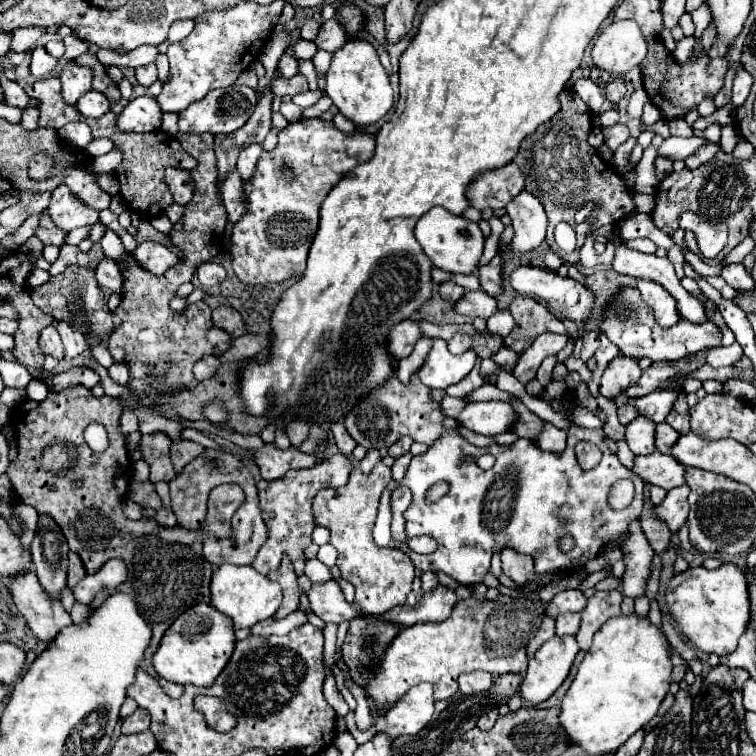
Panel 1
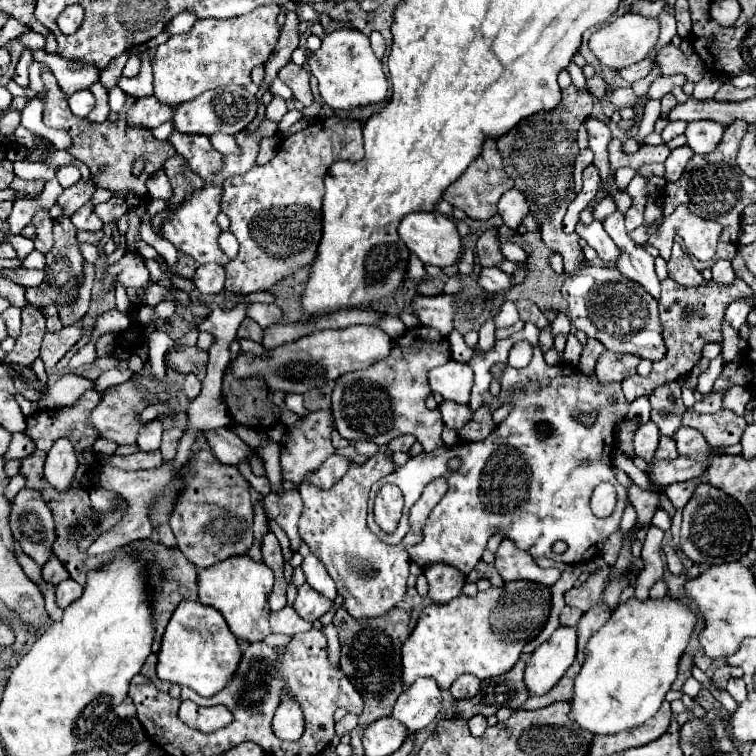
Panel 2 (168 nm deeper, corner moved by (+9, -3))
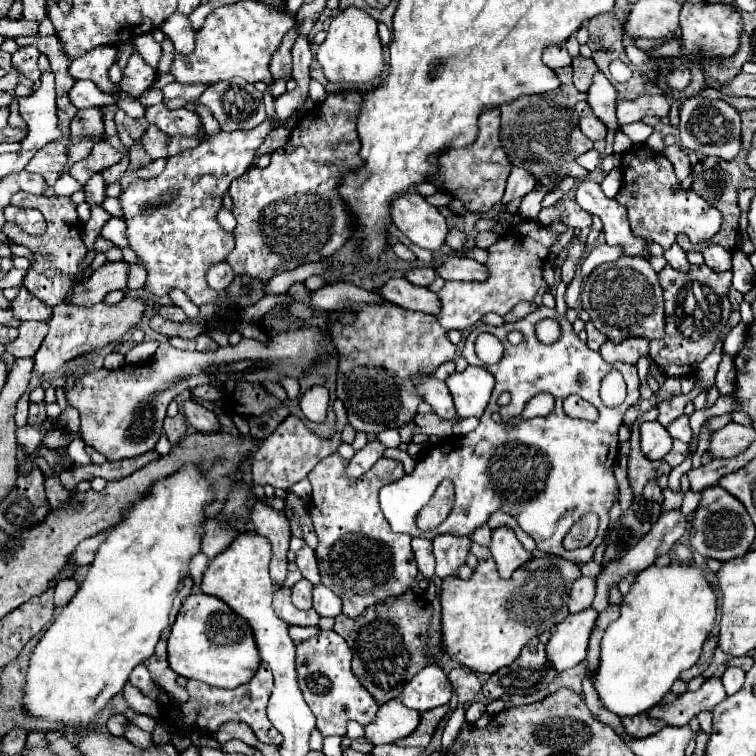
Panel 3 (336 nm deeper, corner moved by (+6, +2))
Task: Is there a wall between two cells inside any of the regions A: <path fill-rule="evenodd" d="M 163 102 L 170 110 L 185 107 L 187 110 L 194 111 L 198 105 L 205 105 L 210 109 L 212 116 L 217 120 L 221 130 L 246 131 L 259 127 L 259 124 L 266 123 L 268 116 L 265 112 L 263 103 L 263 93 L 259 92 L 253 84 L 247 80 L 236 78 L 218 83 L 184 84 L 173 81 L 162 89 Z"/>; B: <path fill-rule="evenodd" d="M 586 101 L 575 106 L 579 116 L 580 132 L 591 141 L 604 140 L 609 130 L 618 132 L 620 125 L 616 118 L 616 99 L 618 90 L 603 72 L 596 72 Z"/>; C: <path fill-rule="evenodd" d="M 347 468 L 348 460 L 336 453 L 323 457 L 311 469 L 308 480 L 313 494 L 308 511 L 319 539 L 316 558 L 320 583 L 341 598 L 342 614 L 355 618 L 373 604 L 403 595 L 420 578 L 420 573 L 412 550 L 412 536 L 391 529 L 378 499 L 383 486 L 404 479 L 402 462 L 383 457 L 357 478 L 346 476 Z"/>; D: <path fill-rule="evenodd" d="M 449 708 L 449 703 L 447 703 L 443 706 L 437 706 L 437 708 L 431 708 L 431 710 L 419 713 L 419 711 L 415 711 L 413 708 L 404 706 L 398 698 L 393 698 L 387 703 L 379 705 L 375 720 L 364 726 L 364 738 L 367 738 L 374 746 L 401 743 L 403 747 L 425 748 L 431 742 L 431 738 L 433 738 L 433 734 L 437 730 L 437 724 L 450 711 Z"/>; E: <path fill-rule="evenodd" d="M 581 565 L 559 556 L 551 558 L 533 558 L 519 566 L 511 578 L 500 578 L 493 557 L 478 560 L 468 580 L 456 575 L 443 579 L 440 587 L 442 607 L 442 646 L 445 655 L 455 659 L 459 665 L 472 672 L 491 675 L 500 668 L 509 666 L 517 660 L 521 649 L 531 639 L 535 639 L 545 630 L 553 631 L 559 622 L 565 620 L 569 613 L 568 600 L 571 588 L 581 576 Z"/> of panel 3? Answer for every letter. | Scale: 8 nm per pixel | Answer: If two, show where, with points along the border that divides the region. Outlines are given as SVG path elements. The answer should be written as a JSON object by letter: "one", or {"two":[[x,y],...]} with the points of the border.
{"A":{"two":[[210,83],[194,101],[188,101],[183,106]]},"B":{"two":[[586,101],[596,116],[607,131]]},"C":"one","D":{"two":[[421,713],[418,724],[401,742]]},"E":"one"}

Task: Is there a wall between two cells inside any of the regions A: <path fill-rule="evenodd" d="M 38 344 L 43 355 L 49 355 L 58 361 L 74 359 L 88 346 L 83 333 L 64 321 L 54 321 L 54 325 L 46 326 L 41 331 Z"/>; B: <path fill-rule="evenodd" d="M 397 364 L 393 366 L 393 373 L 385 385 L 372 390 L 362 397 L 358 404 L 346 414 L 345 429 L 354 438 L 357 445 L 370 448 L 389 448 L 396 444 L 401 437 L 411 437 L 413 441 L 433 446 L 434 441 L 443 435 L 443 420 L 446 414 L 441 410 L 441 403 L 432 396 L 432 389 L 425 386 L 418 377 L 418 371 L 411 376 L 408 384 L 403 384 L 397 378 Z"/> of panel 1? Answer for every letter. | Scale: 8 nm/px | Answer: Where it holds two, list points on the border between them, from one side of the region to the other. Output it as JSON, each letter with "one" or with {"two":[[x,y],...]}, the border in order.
{"A":{"two":[[54,324],[63,346],[64,358]]},"B":"one"}

